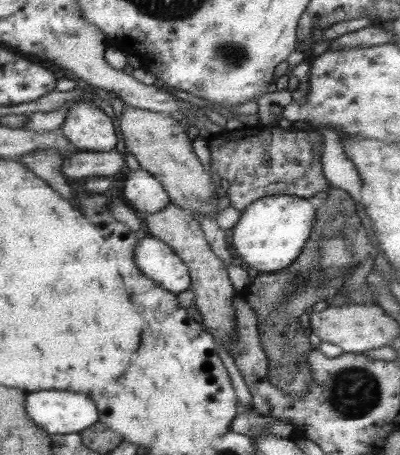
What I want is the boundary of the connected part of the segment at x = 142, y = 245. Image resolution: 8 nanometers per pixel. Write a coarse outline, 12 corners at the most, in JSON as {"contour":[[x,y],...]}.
{"contour":[[137,241],[137,268],[176,295],[189,290],[187,266],[164,241]]}

